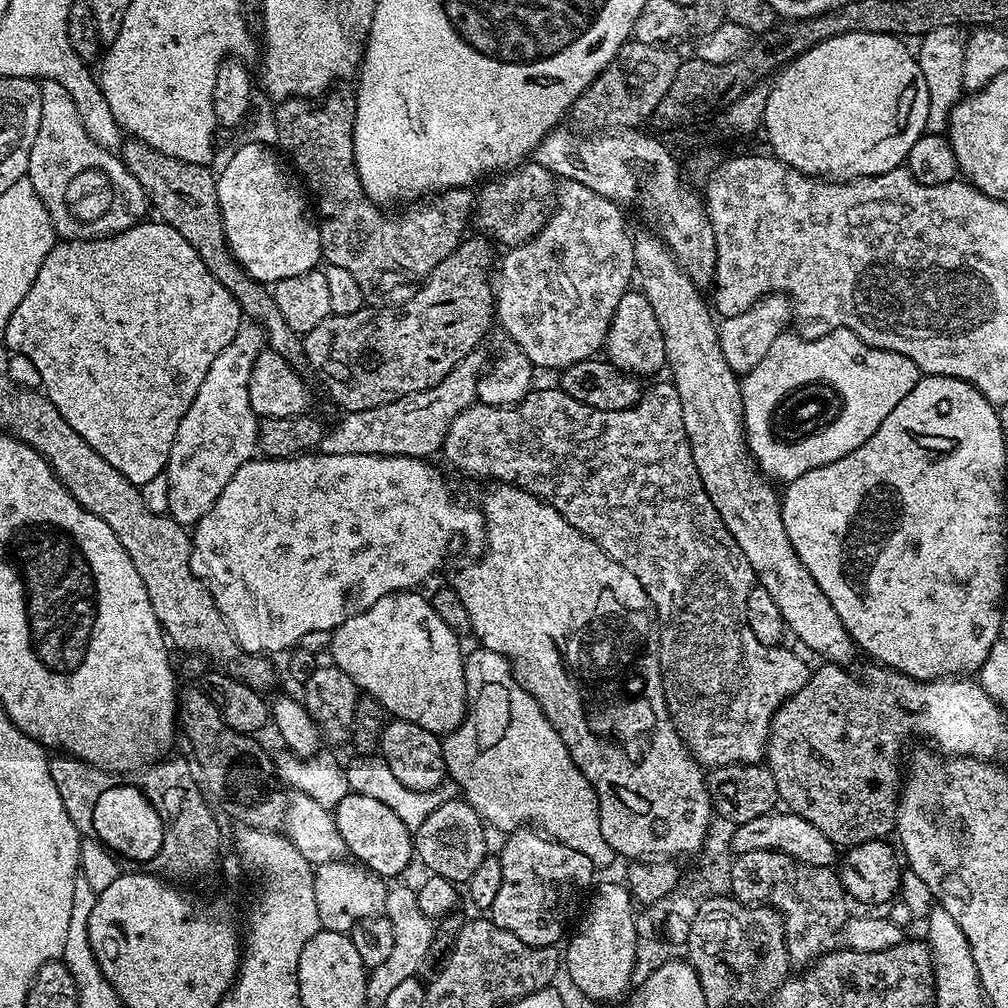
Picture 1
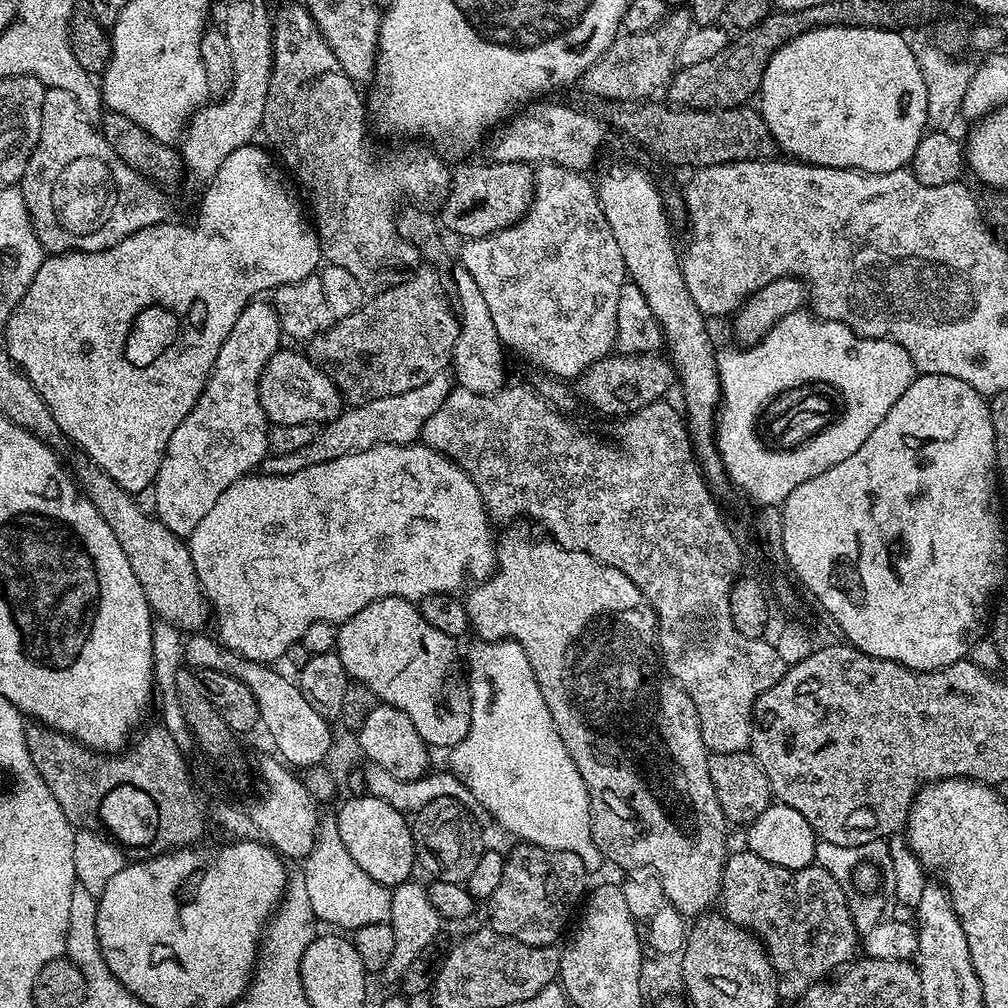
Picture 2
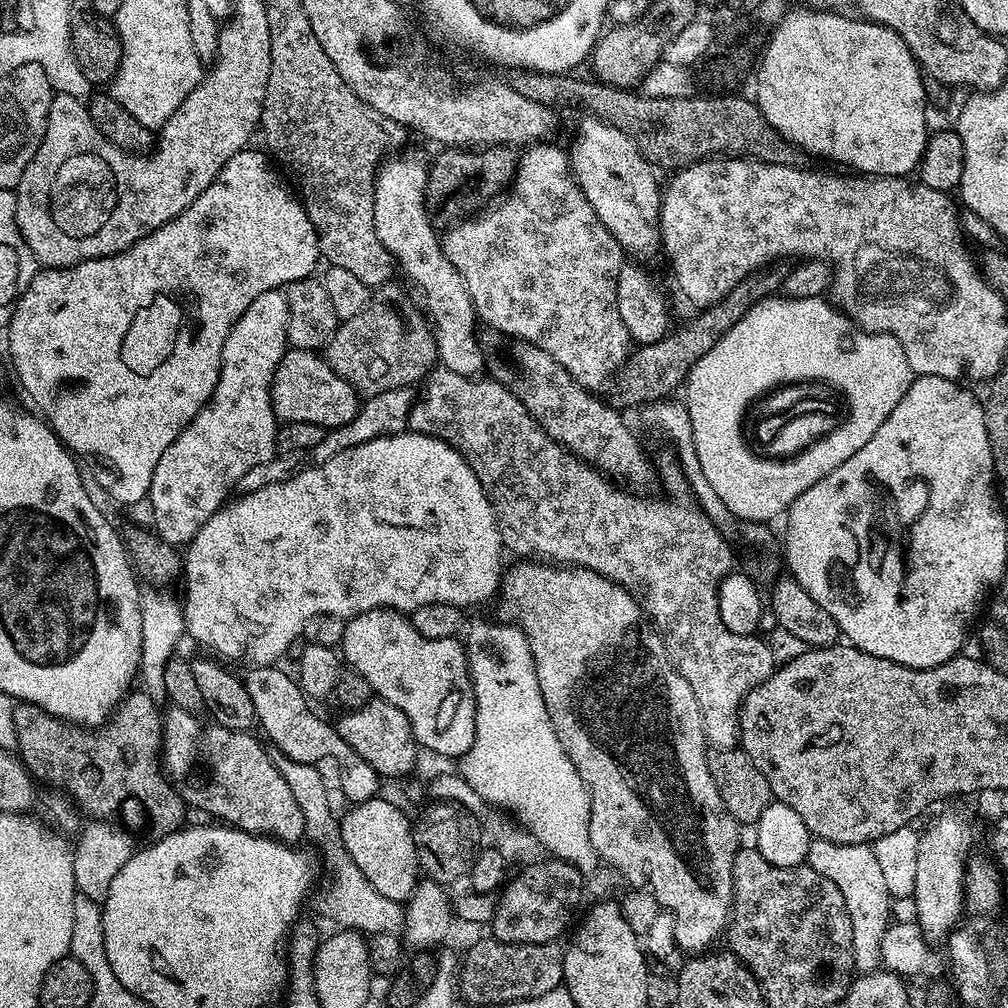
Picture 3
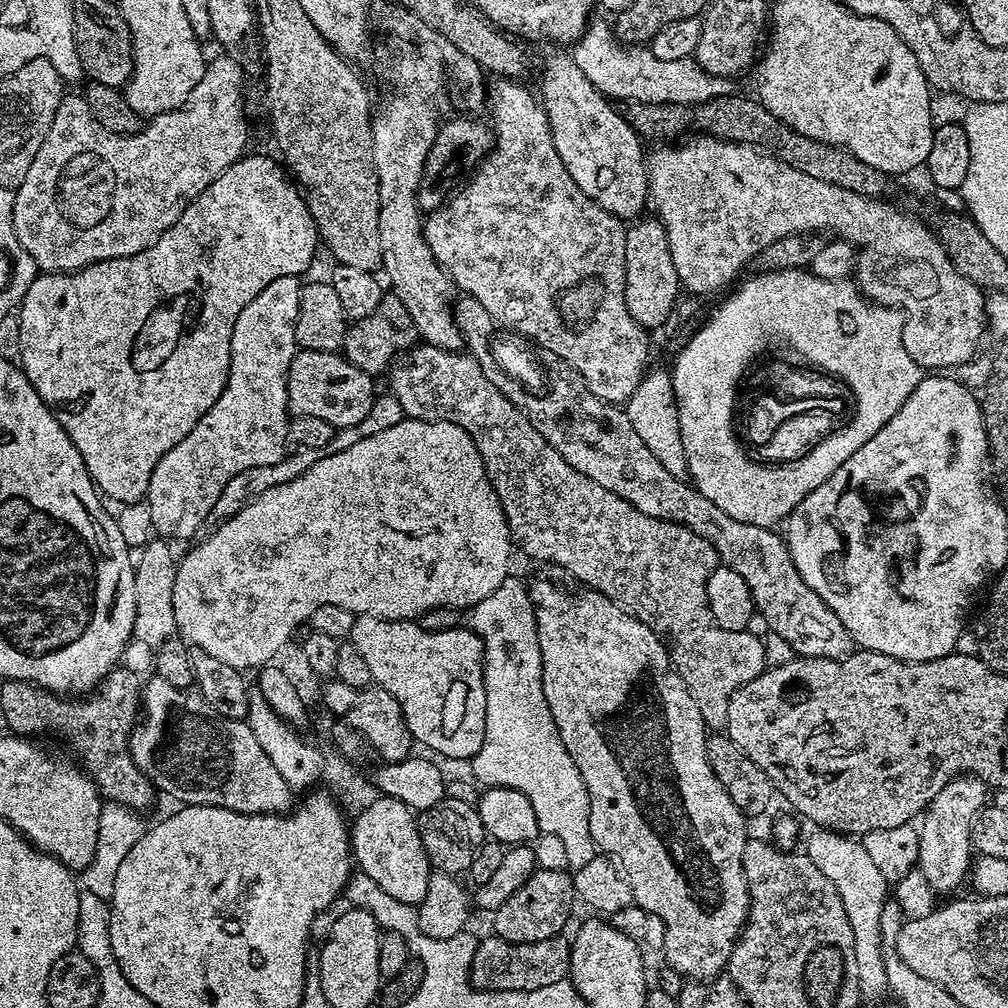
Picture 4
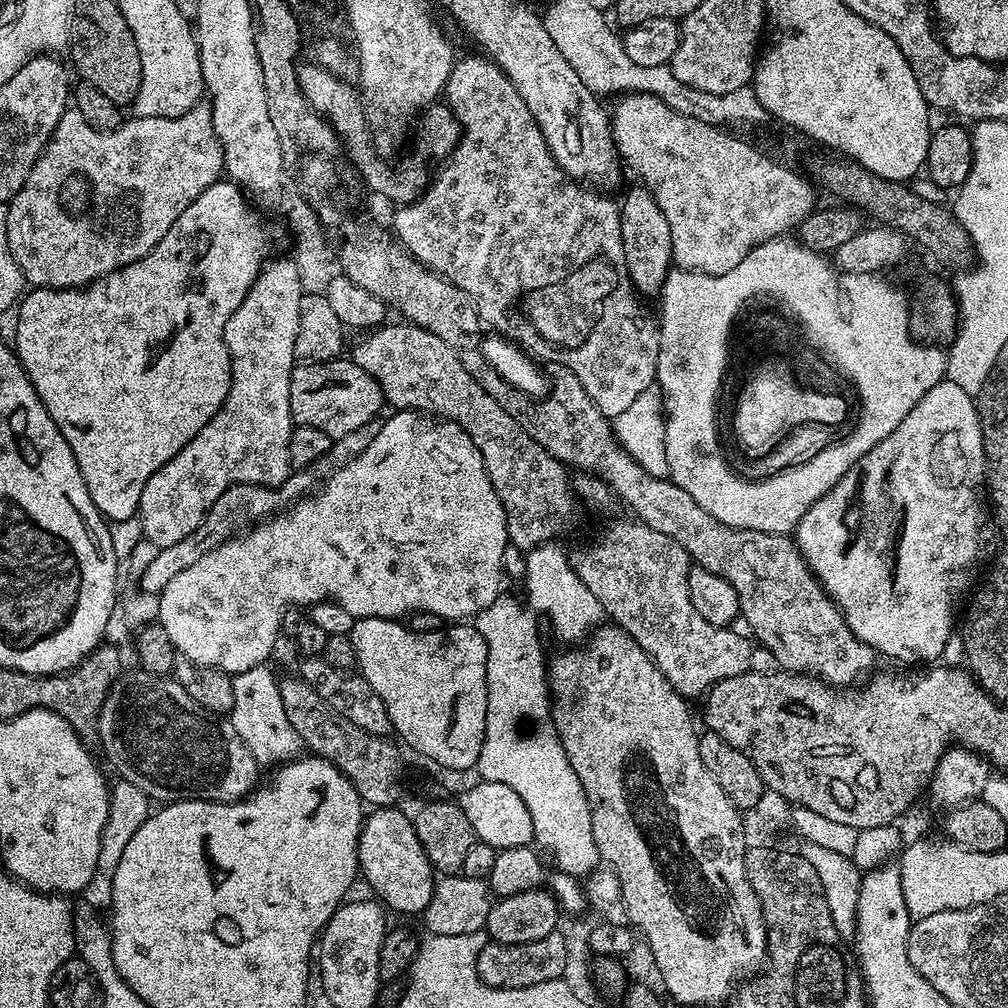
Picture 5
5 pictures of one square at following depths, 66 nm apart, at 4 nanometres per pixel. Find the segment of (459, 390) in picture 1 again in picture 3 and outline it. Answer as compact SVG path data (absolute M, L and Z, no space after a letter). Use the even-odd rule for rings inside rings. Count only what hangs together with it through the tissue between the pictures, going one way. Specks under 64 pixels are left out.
M405 388L398 390L386 390L381 394L367 397L362 403L358 414L350 422L334 429L329 429L318 445L309 448L306 452L285 452L277 454L271 460L261 462L258 466L246 470L242 478L238 478L235 486L237 493L243 494L262 490L262 486L274 486L274 482L286 482L291 476L297 476L299 472L314 465L321 465L329 461L334 454L351 446L361 445L362 442L373 441L374 438L396 436L407 429L408 412L414 403L414 396Z

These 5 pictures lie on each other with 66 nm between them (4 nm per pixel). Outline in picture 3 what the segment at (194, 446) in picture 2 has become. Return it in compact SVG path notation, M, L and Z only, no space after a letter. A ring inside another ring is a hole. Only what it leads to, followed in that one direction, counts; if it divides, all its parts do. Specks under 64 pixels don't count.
M280 290L258 294L258 298L246 306L230 330L226 346L222 346L220 377L214 394L202 406L200 413L185 426L182 434L178 434L178 438L166 446L166 454L162 454L162 458L158 458L158 466L154 466L154 478L147 495L150 506L154 506L154 531L167 544L189 544L201 526L229 499L228 488L229 492L235 489L238 478L242 478L246 470L277 455L278 421L272 409L272 379L278 362L282 362L289 347L287 295Z

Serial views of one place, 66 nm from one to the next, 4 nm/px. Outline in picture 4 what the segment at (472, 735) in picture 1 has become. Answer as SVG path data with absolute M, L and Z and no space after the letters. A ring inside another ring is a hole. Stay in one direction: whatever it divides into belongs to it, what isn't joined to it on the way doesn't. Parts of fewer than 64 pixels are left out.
M509 574L502 580L498 589L494 590L489 597L482 599L476 603L475 606L467 611L466 624L476 636L480 637L483 642L484 653L484 689L486 690L486 730L484 731L484 741L482 742L482 750L478 750L478 754L473 756L470 761L470 767L477 781L489 788L506 787L513 788L516 791L520 791L530 800L530 805L534 808L534 814L537 815L538 826L540 832L545 836L553 836L554 839L560 843L560 848L564 851L564 856L568 859L567 867L575 870L590 862L595 858L598 853L596 843L592 841L590 834L590 810L588 809L588 796L586 786L582 782L582 777L578 774L578 769L574 766L574 762L571 761L570 755L568 755L566 747L562 744L562 739L559 738L559 727L557 717L554 715L553 710L547 706L546 698L543 696L543 678L541 672L541 658L544 655L542 645L538 642L538 630L540 632L540 626L537 621L530 622L531 618L534 618L534 612L532 609L531 598L529 594L529 583L527 580L516 576L516 574Z

